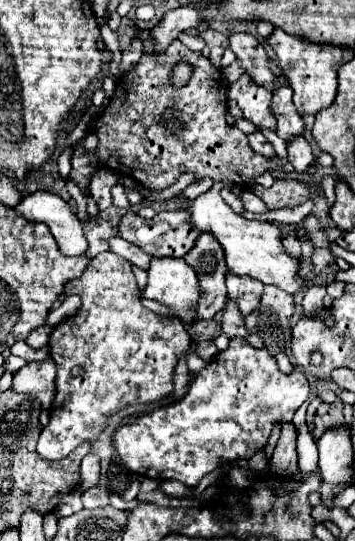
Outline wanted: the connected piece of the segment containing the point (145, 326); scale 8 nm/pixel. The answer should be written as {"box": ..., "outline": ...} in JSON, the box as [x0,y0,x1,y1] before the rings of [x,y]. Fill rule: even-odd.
{"box":[38,252,192,460],"outline":[[[100,252],[84,270],[84,274],[64,286],[64,298],[76,294],[82,300],[80,310],[74,316],[64,318],[52,328],[48,338],[50,356],[56,362],[56,396],[50,408],[50,422],[40,432],[38,454],[44,460],[62,460],[74,448],[84,442],[94,444],[98,436],[106,430],[110,416],[118,408],[156,404],[168,398],[174,390],[172,378],[178,364],[178,358],[190,348],[192,340],[186,332],[186,326],[176,318],[164,318],[156,312],[150,312],[140,302],[140,292],[136,278],[132,274],[132,264],[112,252]],[[74,366],[82,366],[82,376],[72,376],[70,370]]]}

